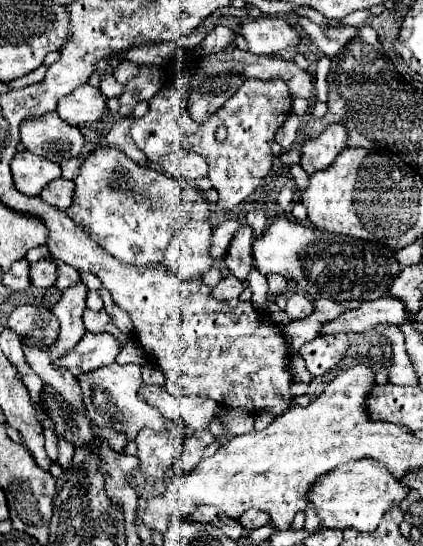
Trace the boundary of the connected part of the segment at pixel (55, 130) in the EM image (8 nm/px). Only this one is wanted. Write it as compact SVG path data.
M44 113L22 121L20 141L26 151L54 163L78 157L84 147L84 135L80 129L66 125L58 113Z

